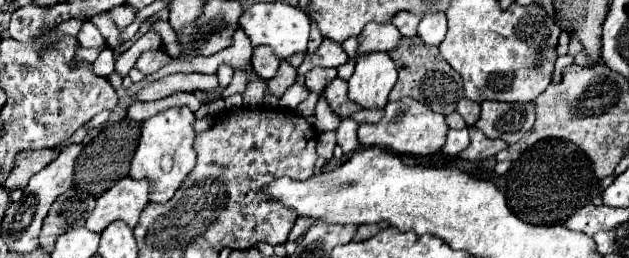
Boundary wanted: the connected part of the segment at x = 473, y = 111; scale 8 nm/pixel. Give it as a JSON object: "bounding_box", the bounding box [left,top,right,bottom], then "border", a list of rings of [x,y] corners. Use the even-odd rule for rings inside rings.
{"bounding_box":[458,98,480,126],"border":[[[462,98],[462,100],[458,102],[458,112],[460,112],[460,116],[464,118],[464,122],[466,122],[468,126],[474,126],[476,120],[480,118],[480,104],[478,104],[478,102],[472,102],[472,100],[468,100],[468,98]]]}

